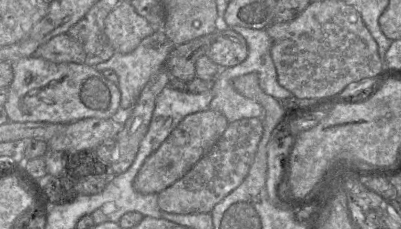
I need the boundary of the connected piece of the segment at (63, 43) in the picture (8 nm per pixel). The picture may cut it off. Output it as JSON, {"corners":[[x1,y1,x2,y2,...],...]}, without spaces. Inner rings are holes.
{"corners":[[67,33,51,38,39,46,34,55,54,63,72,62,82,64,86,58,83,46]]}

